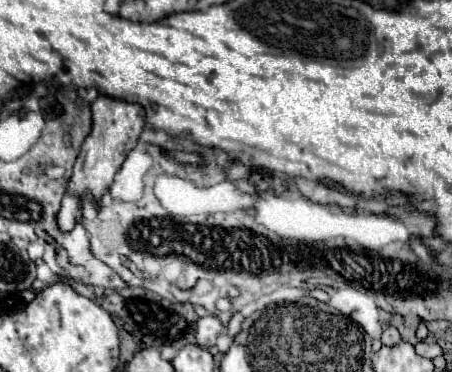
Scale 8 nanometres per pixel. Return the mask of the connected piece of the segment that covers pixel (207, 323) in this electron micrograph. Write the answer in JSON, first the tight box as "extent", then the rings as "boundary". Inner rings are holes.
{"extent":[197,315,223,347],"boundary":[[[215,315],[201,317],[197,321],[197,345],[213,347],[217,337],[219,337],[219,333],[221,333],[221,329],[223,329],[223,325]]]}

